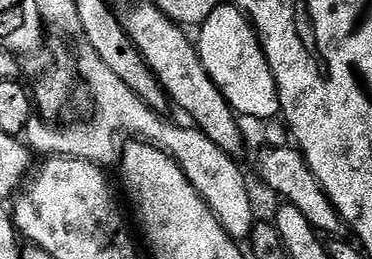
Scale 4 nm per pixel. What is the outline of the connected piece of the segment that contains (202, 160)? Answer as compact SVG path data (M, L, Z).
M80 41L78 45L77 74L82 85L83 82L87 85L87 90L95 101L95 115L88 122L79 122L76 126L59 126L63 124L56 124L42 116L33 116L29 124L25 124L25 132L21 135L27 149L36 155L76 158L91 162L95 166L110 168L116 165L117 147L124 141L123 134L138 136L142 141L167 151L174 158L177 165L185 172L189 184L197 188L197 192L217 216L217 220L223 225L230 238L250 239L257 215L251 207L247 178L243 175L242 168L235 163L238 161L221 148L217 148L217 144L213 144L213 140L205 137L202 130L192 128L190 125L174 126L173 123L166 122L168 119L164 115L156 110L150 110L132 90L125 88L122 80L117 80L117 75L102 62L97 52L93 52L88 42Z

